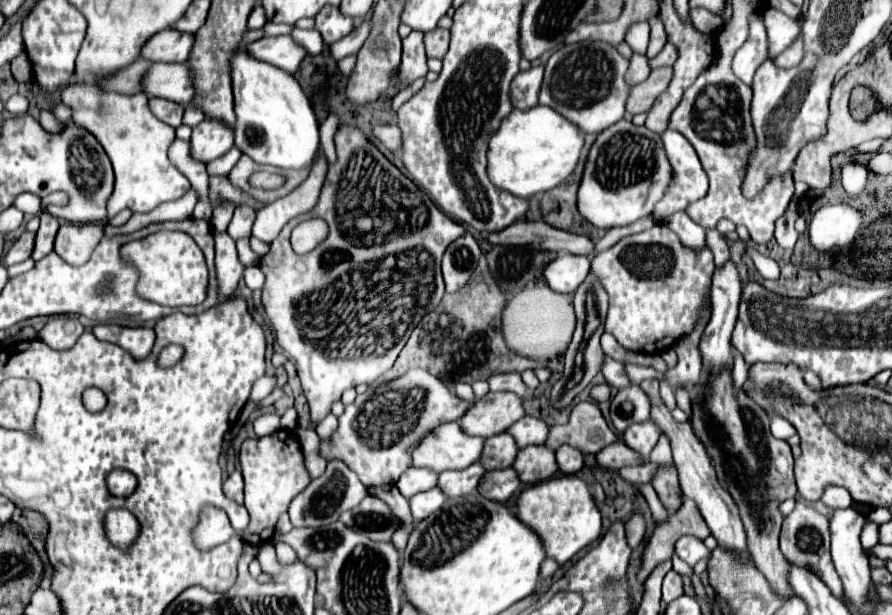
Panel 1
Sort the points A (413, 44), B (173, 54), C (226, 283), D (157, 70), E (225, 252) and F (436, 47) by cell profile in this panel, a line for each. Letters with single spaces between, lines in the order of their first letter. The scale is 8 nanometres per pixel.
A
B
C E
D
F

